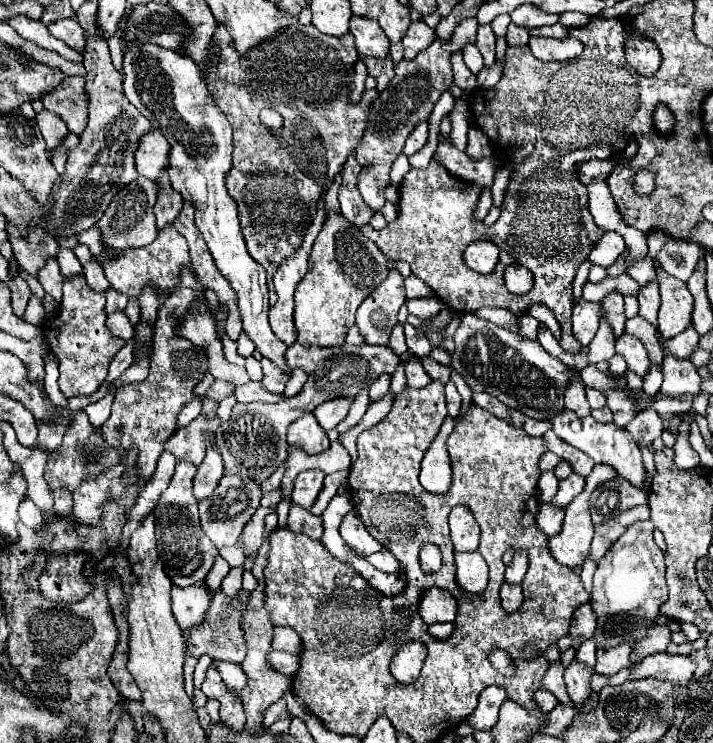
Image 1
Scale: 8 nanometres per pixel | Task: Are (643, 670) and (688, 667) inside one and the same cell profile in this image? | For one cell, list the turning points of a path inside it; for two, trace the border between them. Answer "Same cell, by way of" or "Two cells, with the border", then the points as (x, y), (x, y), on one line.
Same cell, by way of (665, 665)

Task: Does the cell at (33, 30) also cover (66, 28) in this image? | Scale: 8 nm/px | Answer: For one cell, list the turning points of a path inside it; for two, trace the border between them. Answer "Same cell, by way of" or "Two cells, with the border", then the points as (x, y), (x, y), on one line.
Two cells, with the border (48, 27), (48, 30), (51, 32), (51, 35), (53, 37), (63, 40), (66, 44), (68, 44), (70, 48), (76, 50), (76, 52), (83, 53)

